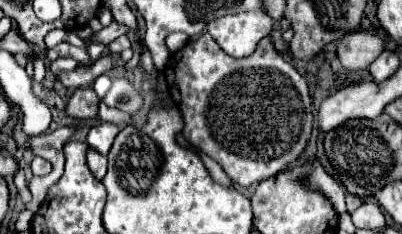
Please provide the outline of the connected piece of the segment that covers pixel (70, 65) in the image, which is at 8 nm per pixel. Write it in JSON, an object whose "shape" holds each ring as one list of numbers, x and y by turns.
{"shape":[[60,57,60,59,56,59,56,61,50,63,50,71,52,71,54,79,58,79,62,71,74,71,76,65,78,65,78,61,74,61,74,59,70,59,70,57,66,57,66,59]]}

